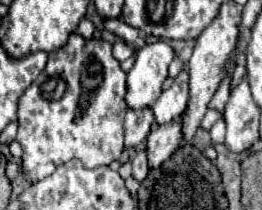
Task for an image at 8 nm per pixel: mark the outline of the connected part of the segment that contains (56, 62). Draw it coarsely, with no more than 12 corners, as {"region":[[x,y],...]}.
{"region":[[73,33],[19,101],[29,181],[119,159],[127,75]]}

